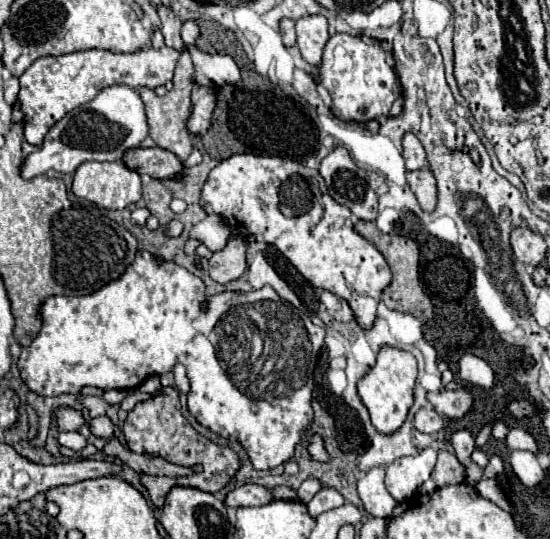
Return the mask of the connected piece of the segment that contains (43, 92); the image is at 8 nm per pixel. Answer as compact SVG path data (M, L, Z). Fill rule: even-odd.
M148 48L134 54L114 54L108 50L84 50L64 56L44 56L38 58L26 72L20 76L20 92L16 104L24 114L26 140L34 146L40 146L46 132L64 118L76 106L82 106L96 98L96 94L114 84L126 84L134 90L138 88L156 88L172 80L180 52L174 48Z

